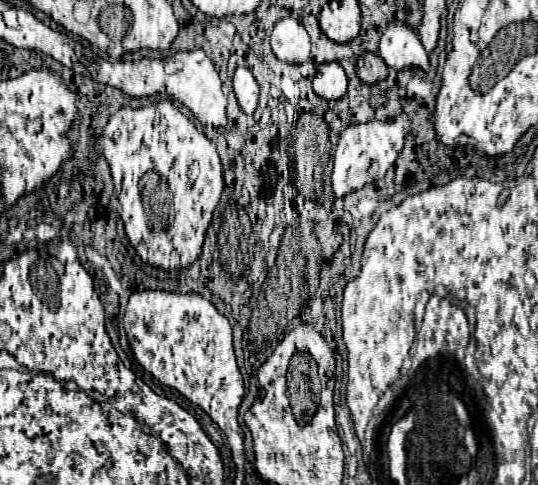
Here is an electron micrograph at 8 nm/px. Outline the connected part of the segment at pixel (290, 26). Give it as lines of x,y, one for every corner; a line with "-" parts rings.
287,16
279,20
271,32
273,54
289,64
305,64
311,58
311,40
303,24

